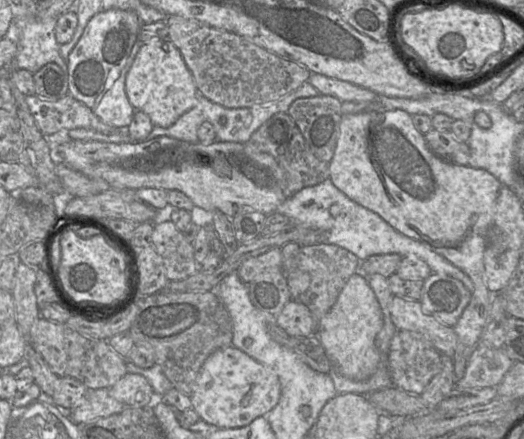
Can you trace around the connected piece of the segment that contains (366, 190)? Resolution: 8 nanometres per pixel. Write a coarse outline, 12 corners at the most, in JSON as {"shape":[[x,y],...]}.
{"shape":[[402,110],[342,115],[328,179],[472,280],[456,382],[493,295],[501,183]]}

